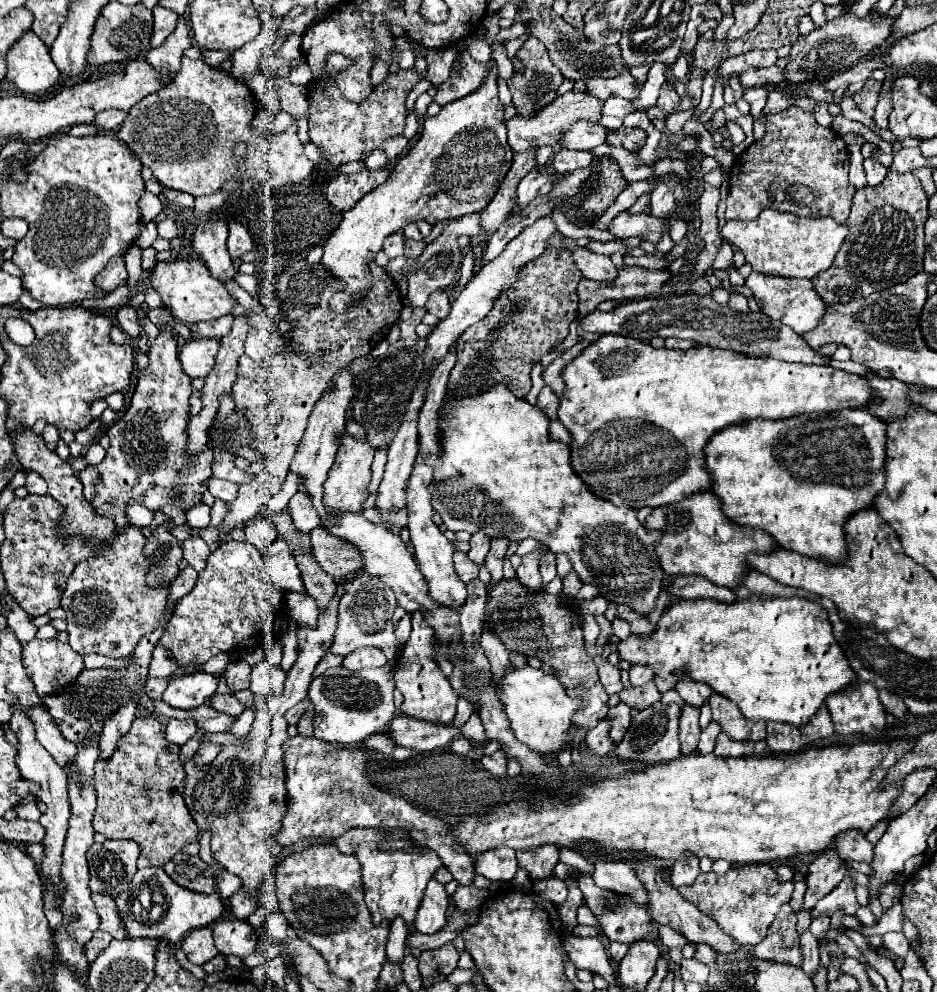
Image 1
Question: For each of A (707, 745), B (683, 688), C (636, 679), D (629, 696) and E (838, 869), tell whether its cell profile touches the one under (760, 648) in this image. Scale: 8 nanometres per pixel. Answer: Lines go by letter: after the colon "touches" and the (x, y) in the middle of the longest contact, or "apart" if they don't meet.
A: apart
B: touches (699, 681)
C: touches (647, 665)
D: touches (656, 687)
E: apart

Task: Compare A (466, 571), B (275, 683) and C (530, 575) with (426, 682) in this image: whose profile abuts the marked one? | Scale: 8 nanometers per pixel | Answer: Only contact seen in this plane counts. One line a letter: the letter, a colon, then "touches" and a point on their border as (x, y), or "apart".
A: apart
B: apart
C: apart

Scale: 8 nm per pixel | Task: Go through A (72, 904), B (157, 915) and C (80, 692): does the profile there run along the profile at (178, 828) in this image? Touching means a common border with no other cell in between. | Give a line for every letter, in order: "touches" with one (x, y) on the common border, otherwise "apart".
A: touches (96, 796)
B: touches (150, 866)
C: touches (145, 715)

